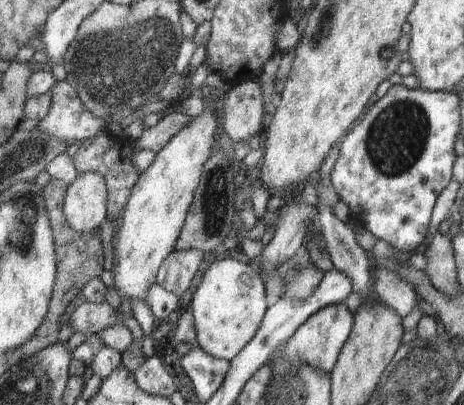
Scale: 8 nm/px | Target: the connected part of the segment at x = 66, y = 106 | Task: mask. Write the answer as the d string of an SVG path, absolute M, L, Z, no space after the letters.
M67 80L57 81L49 95L52 98L49 114L37 125L47 138L71 146L95 136L108 120L91 114Z

